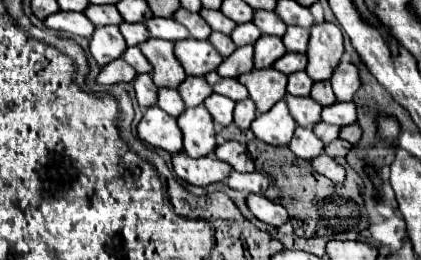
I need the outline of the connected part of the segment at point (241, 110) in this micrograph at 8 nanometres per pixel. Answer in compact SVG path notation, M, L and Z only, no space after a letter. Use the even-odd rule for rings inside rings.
M243 99L243 101L237 101L235 103L235 115L233 115L233 121L239 129L249 129L251 121L257 117L257 109L255 105L251 103L251 99Z

